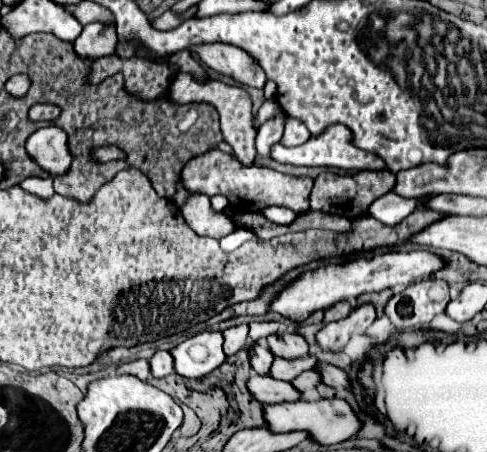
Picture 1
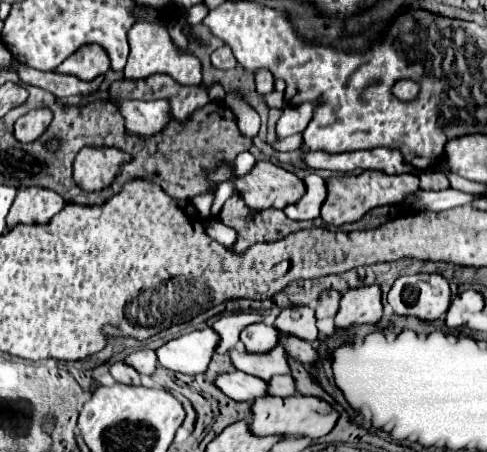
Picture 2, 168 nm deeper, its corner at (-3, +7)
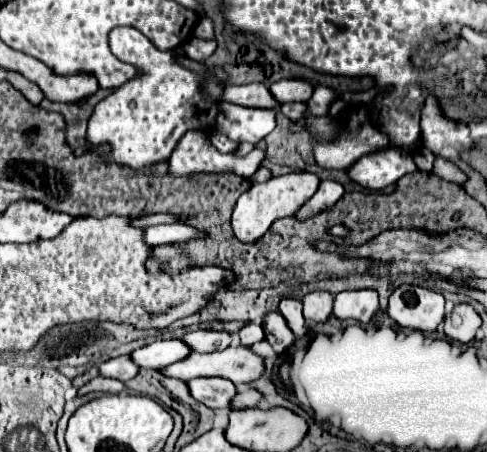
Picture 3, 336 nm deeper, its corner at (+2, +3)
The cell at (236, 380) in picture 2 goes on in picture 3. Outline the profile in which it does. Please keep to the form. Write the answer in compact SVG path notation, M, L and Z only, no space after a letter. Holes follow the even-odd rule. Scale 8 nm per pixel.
M197 377L187 381L191 395L211 409L229 409L231 397L235 397L237 387L221 377Z

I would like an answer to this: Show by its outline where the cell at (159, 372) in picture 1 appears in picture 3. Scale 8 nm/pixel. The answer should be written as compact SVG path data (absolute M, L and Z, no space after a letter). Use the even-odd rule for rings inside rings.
M121 355L117 359L109 359L109 361L101 363L99 371L103 377L113 377L113 379L119 379L125 383L139 373L139 365L135 365L135 361L131 361L129 355Z

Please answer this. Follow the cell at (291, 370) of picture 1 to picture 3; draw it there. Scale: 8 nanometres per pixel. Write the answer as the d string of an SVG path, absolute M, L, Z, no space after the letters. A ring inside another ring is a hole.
M227 347L223 351L217 351L217 353L191 353L187 359L183 361L177 361L169 367L163 369L163 375L167 377L177 377L177 379L183 379L183 381L189 381L193 377L225 377L229 381L233 381L235 385L239 383L253 383L257 381L259 377L263 377L265 373L265 359L261 355L257 355L255 351L247 349L247 347Z

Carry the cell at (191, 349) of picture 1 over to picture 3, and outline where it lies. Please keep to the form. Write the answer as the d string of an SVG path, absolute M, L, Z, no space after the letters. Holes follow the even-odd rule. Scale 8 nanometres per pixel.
M169 339L169 341L155 341L151 345L145 345L137 351L131 353L131 359L139 367L149 367L149 369L163 369L163 365L171 365L175 361L183 361L191 353L191 347L183 343L181 339Z

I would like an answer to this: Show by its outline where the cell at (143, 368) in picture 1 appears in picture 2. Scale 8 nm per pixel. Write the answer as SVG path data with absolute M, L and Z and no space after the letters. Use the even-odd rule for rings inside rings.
M116 361L110 365L110 375L114 377L114 381L124 385L140 385L140 375L132 367L122 365L122 361Z

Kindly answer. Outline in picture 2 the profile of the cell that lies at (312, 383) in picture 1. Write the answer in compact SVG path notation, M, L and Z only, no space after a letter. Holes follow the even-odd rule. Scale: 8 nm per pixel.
M276 375L268 381L268 395L274 397L290 397L296 393L294 381L290 375Z

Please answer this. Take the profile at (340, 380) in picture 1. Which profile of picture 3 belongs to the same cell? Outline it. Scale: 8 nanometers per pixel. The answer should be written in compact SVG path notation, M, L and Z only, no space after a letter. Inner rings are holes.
M269 313L265 317L265 339L267 343L273 347L273 351L277 355L285 355L291 351L293 343L295 343L295 335L291 333L291 329L287 327L287 323L283 321L283 315L281 313Z

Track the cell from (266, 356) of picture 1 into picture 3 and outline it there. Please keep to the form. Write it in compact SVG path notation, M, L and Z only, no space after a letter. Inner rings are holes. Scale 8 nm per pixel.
M245 325L241 331L239 331L239 339L241 339L241 345L243 347L253 347L255 343L263 341L265 339L265 333L263 333L263 327L261 325Z

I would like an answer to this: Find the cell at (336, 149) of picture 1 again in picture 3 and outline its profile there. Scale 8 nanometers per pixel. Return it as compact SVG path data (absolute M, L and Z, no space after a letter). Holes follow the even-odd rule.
M389 147L363 155L359 161L355 161L355 165L351 165L351 169L347 169L347 175L359 185L375 191L393 185L397 179L413 171L417 171L417 165L411 153Z

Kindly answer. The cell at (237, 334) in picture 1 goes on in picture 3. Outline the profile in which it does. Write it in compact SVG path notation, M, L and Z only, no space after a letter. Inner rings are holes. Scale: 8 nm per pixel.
M197 329L197 331L185 333L181 339L187 345L191 345L191 349L197 353L221 351L233 343L233 335L229 331L211 331L211 329Z

